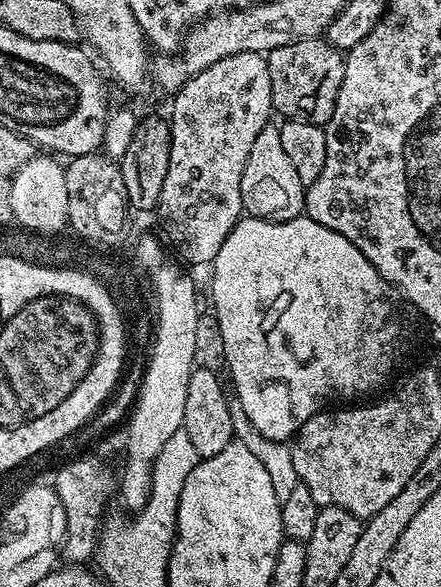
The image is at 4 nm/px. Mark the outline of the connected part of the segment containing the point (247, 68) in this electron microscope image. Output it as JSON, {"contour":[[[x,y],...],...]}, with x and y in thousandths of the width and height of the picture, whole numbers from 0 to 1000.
{"contour":[[[574,89],[510,95],[510,102],[492,102],[492,109],[474,109],[474,116],[447,123],[447,129],[431,133],[385,174],[383,293],[374,293],[374,313],[365,313],[356,353],[367,404],[397,417],[399,429],[424,450],[485,446],[512,404],[556,365],[546,341],[546,293],[556,293],[565,252],[574,252],[583,225],[608,215],[619,201],[603,97]]]}

